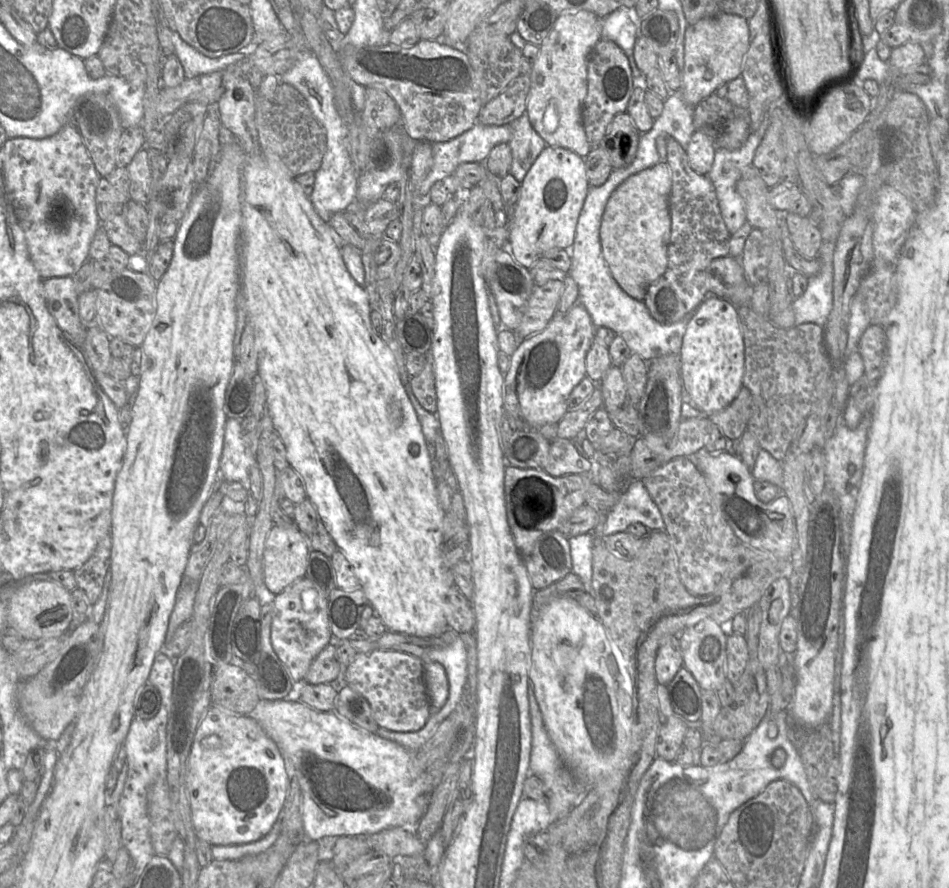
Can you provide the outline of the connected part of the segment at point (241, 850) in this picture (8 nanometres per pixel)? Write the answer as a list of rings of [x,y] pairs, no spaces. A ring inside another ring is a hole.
[[[278,819],[271,830],[259,840],[235,845],[212,845],[212,856],[215,860],[236,860],[258,855],[267,851],[280,835],[280,820]]]

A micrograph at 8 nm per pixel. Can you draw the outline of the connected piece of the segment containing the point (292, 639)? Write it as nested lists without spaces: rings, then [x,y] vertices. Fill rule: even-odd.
[[[304,576],[274,597],[273,605],[272,647],[293,682],[304,681],[313,660],[332,640],[327,597]]]

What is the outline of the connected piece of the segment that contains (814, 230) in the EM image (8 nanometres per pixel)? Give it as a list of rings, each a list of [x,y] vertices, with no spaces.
[[[792,212],[784,214],[784,221],[789,237],[799,254],[806,258],[816,258],[821,245],[821,232],[808,217]]]

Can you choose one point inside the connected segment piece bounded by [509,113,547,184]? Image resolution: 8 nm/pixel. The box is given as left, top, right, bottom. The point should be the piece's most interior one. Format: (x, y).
(526, 144)

